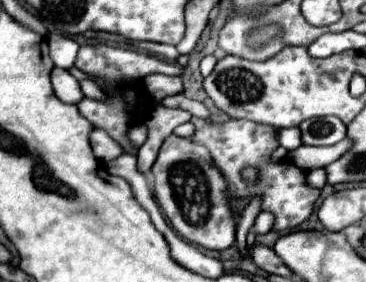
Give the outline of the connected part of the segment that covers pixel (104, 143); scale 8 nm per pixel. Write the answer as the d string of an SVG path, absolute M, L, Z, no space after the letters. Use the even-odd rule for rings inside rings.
M92 129L92 133L90 133L90 147L92 147L92 151L94 151L94 155L96 155L96 159L100 163L102 161L104 163L112 161L114 157L124 153L120 149L120 145L106 131L102 131L102 129Z

